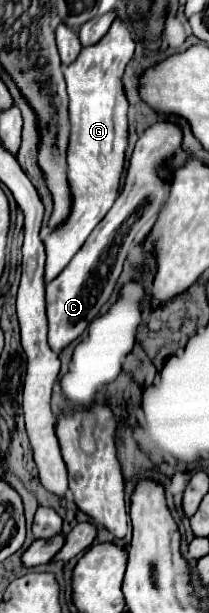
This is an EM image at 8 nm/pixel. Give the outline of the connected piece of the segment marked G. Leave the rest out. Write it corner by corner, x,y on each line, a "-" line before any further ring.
117,17
99,43
83,47
79,57
69,67
63,67
69,93
71,123
67,147
67,179
71,205
65,221
49,229
43,237
47,253
43,275
45,283
53,281
65,269
65,265
85,243
93,227
105,217
105,213
115,203
127,149
127,99
123,93
121,75
125,71
125,65
133,57
133,51
135,41
131,37
131,31
127,23

